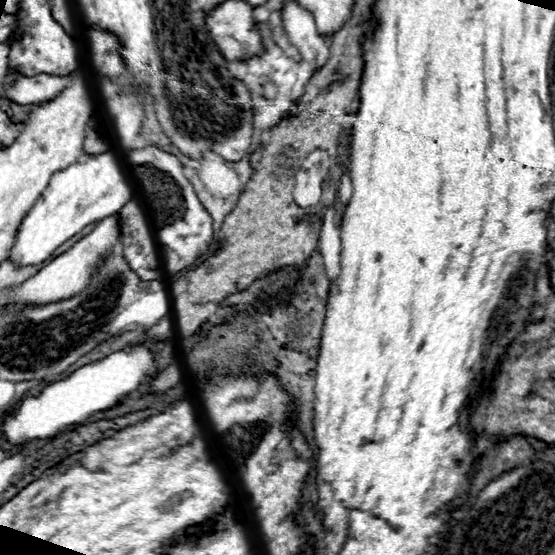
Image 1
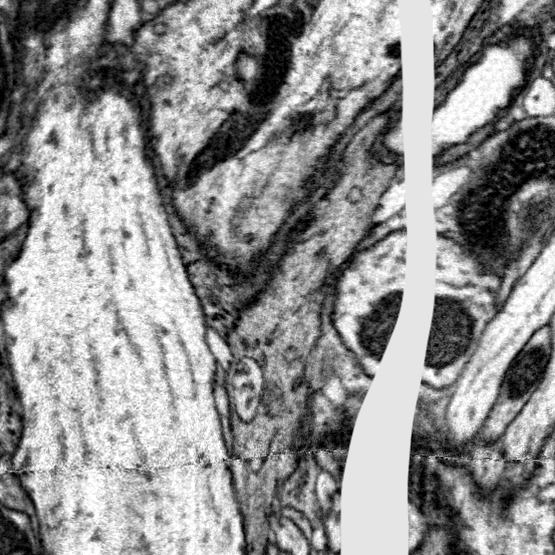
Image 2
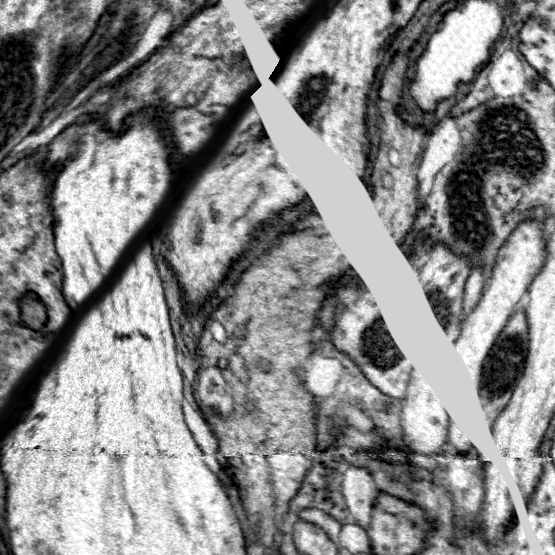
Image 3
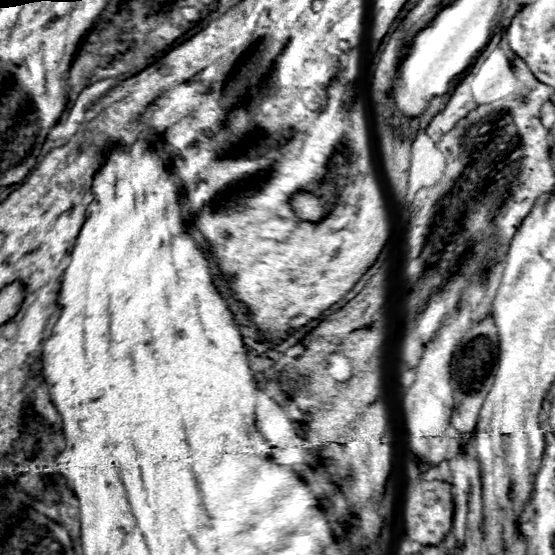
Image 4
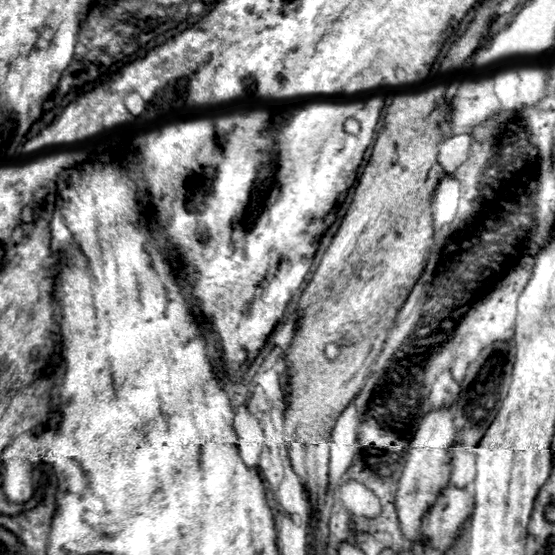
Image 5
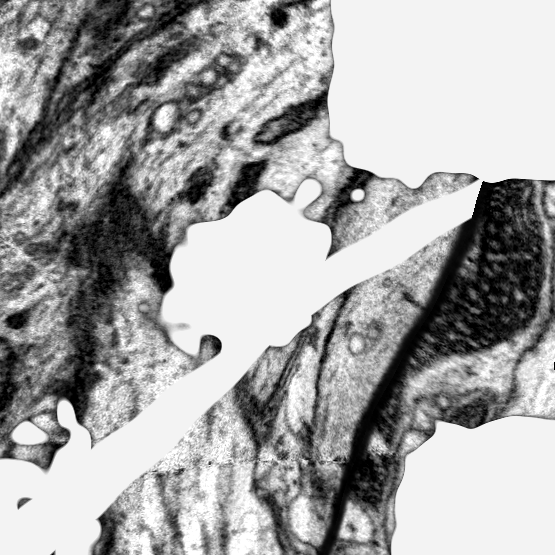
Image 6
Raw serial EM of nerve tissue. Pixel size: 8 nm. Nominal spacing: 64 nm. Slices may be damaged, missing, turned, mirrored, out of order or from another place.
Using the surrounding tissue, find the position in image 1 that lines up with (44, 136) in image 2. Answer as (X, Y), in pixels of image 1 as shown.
(426, 479)

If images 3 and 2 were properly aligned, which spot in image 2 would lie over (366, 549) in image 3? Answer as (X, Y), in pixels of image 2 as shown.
(332, 550)

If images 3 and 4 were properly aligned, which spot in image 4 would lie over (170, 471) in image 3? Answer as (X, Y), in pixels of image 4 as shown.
(225, 470)

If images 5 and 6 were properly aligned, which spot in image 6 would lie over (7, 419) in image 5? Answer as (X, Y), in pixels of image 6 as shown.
(22, 404)

